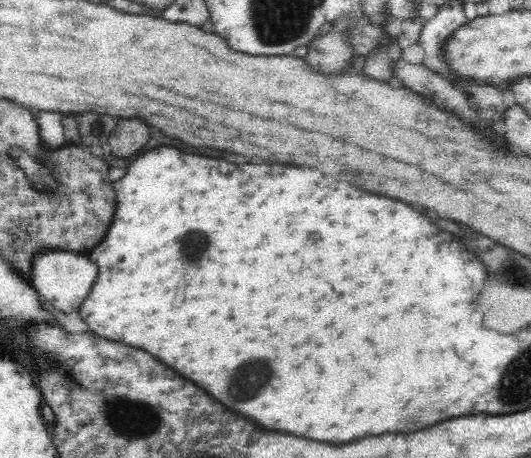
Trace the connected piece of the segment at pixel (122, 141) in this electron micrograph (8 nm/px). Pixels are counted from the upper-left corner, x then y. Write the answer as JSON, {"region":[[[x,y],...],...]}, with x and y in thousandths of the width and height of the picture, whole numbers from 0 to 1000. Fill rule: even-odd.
{"region":[[[230,260],[203,301],[211,336],[222,345],[241,345],[266,328],[282,301],[282,284],[264,262]]]}

